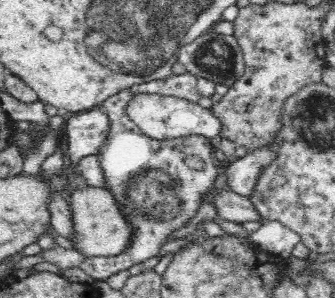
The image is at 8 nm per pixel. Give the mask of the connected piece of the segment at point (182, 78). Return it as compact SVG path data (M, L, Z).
M181 62L174 63L171 68L170 76L162 80L146 81L146 84L138 84L133 88L126 88L114 96L110 96L103 104L100 104L98 110L101 111L110 120L110 132L108 138L98 152L98 160L100 167L104 172L104 178L107 182L107 188L112 191L114 198L123 206L123 213L128 216L128 221L136 226L136 239L131 245L118 253L116 256L107 256L105 258L85 258L79 266L88 276L95 281L106 281L110 276L120 272L120 270L128 270L135 264L140 264L156 256L160 246L166 242L169 235L175 229L185 226L194 214L198 212L202 202L202 194L206 194L210 188L215 186L215 180L218 177L218 169L216 166L216 158L214 157L214 145L206 138L176 138L170 140L156 140L142 133L142 130L127 116L126 110L128 102L136 95L141 93L157 93L162 95L174 96L192 103L197 103L203 97L197 86L197 78L188 70Z

